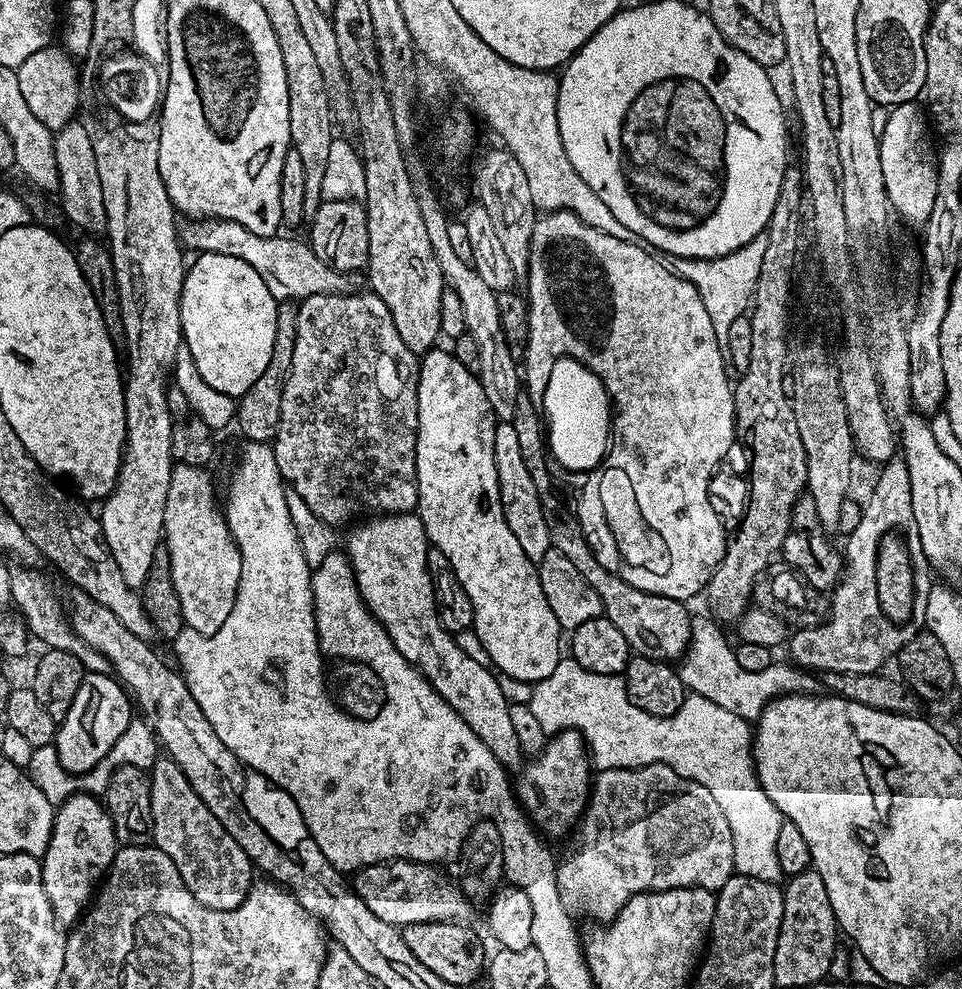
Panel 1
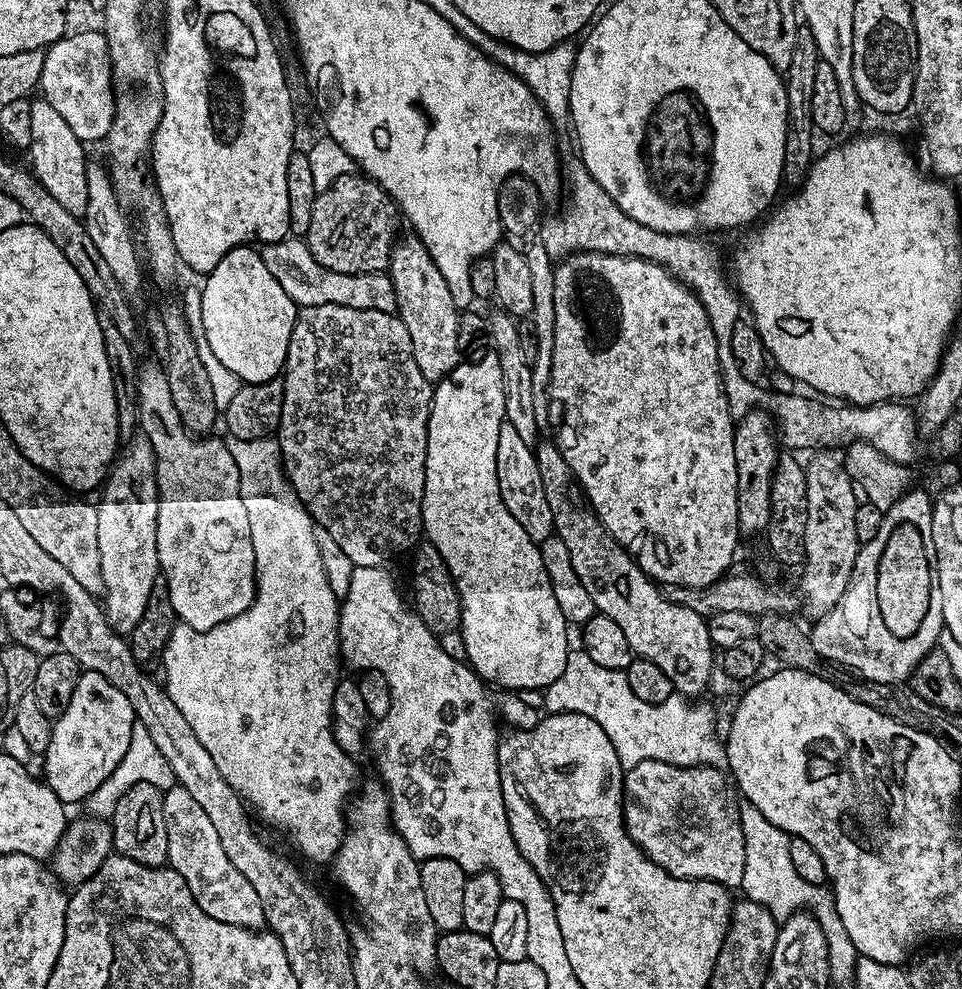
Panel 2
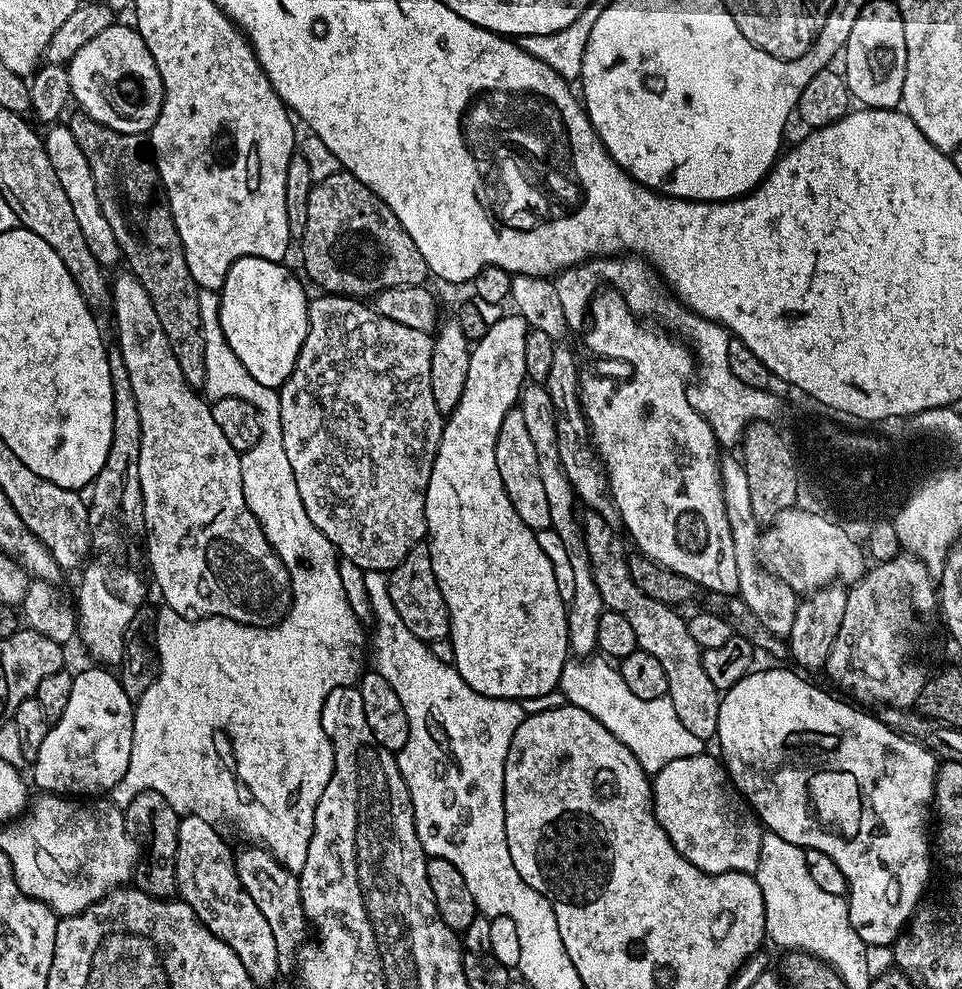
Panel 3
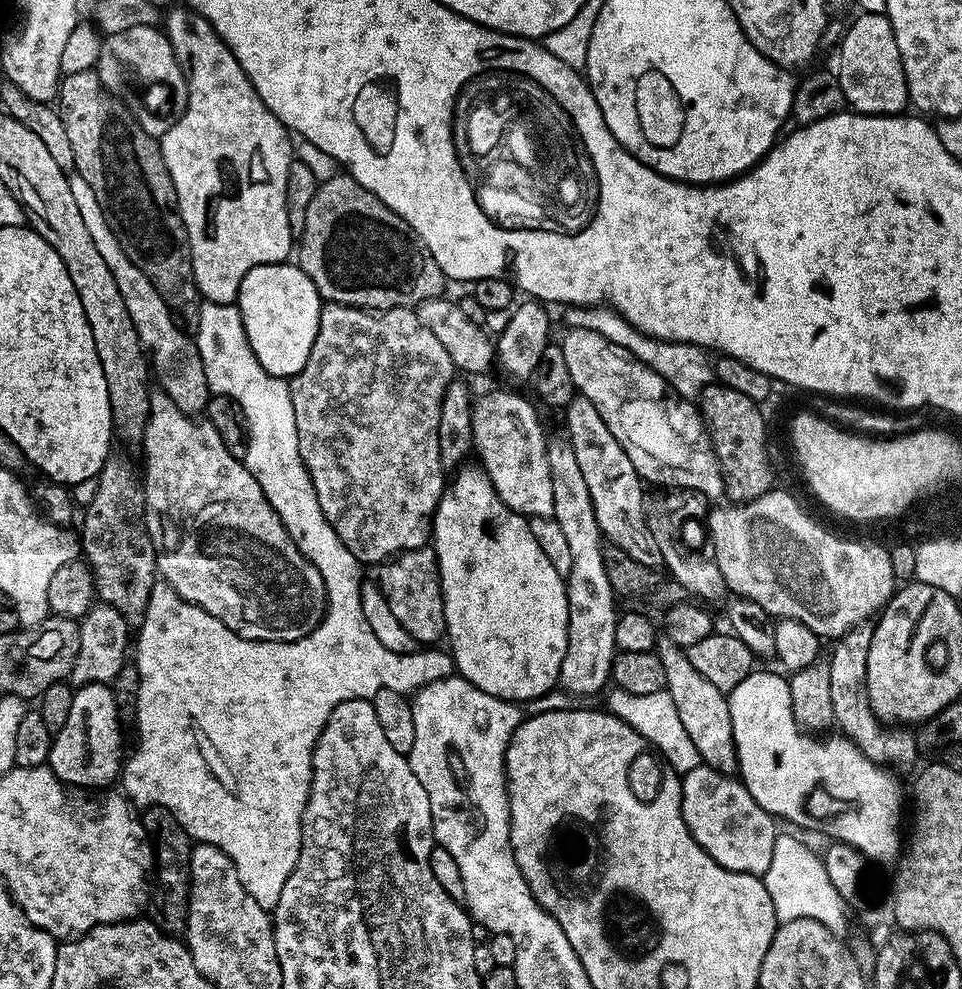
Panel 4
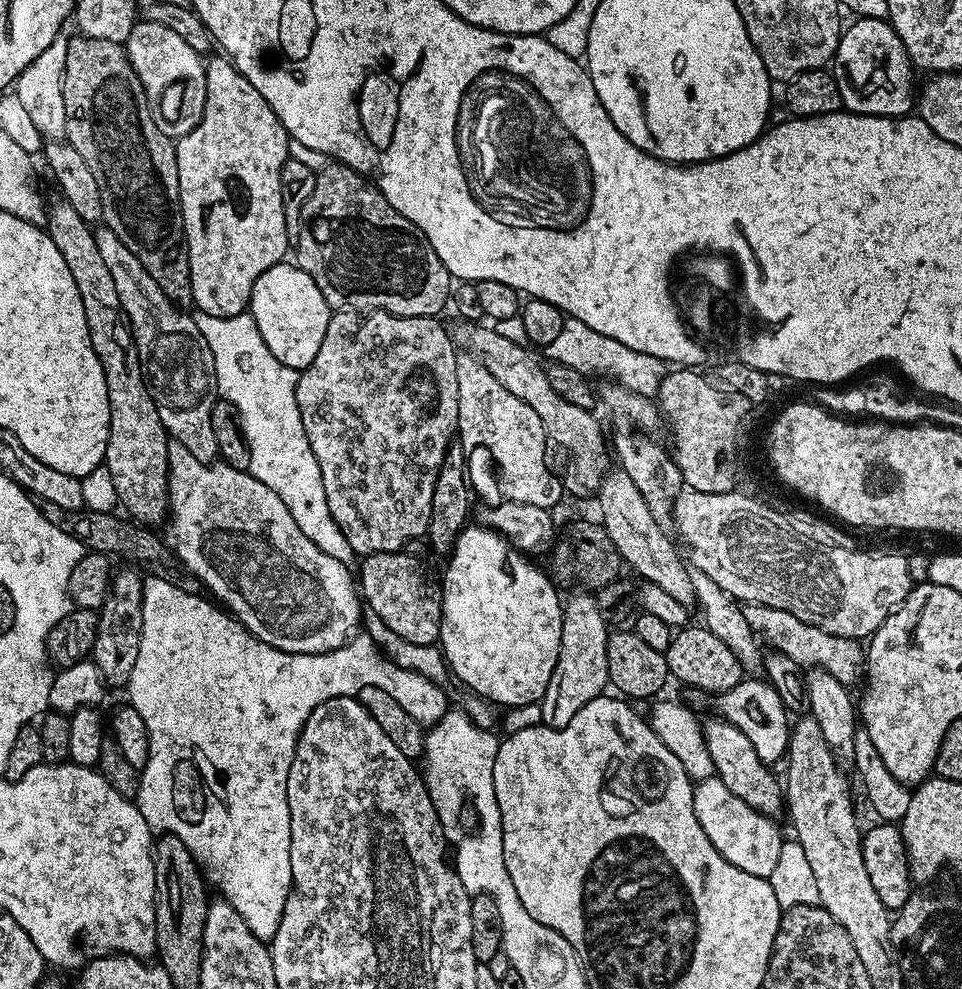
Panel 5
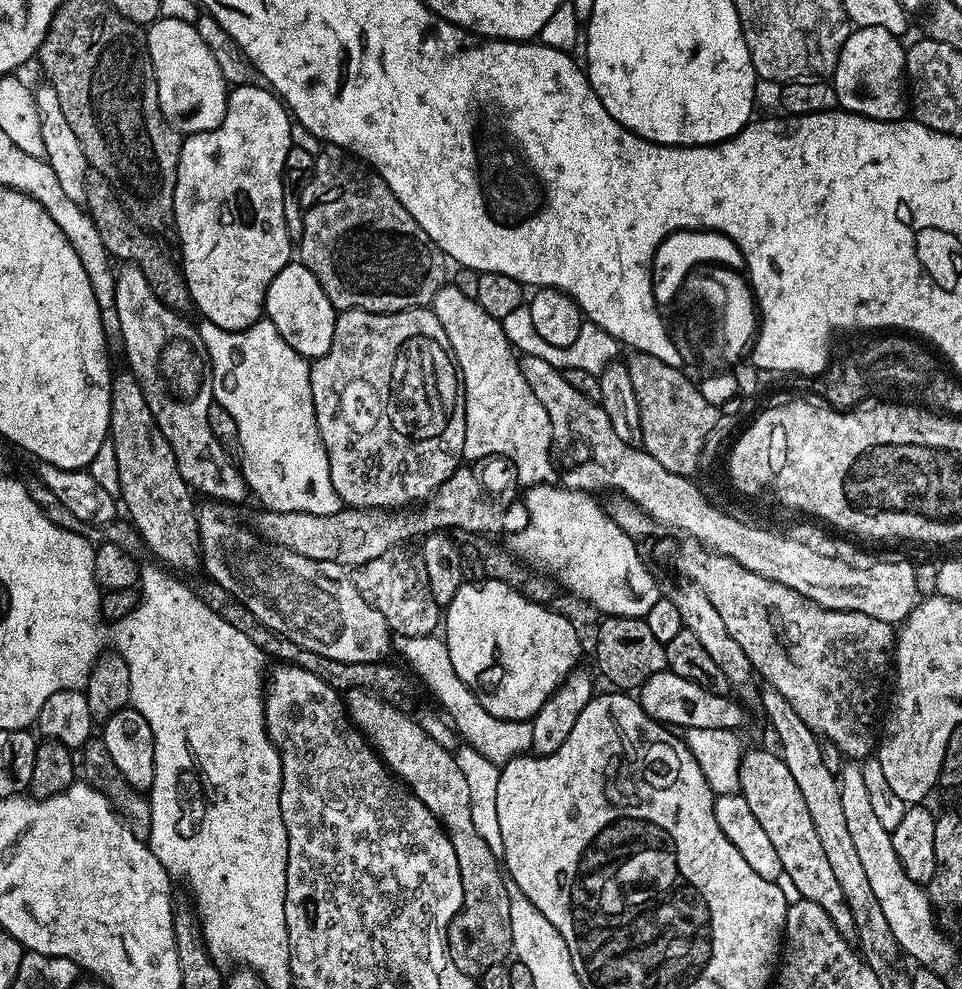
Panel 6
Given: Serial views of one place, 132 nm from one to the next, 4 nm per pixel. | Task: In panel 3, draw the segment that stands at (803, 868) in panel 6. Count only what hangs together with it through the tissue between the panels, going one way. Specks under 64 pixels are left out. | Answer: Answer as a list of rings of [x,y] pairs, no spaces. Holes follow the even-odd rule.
[[[591,510],[585,513],[582,516],[584,545],[605,609],[622,614],[622,618],[630,621],[637,649],[654,654],[654,658],[662,662],[662,670],[666,670],[668,683],[667,697],[678,718],[682,718],[682,726],[686,726],[686,730],[690,730],[690,734],[694,734],[699,740],[711,741],[718,730],[722,693],[714,686],[714,682],[710,682],[710,677],[702,666],[702,650],[690,634],[687,619],[683,615],[680,617],[673,605],[658,602],[650,598],[650,594],[642,594],[642,590],[634,586],[634,578],[630,578],[628,569],[628,556],[624,552],[625,537],[619,531],[616,533],[616,528],[599,513]]]

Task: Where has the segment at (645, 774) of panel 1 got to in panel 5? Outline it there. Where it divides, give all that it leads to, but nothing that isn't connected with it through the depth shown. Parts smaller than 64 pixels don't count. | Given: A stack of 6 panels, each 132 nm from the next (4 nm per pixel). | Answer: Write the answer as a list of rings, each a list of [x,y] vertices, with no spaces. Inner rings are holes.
[[[717,775],[699,781],[692,789],[692,797],[694,814],[698,814],[698,826],[706,830],[706,838],[714,842],[714,850],[718,850],[726,862],[738,866],[738,870],[746,870],[746,874],[765,878],[771,878],[774,870],[781,867],[780,851],[784,844],[780,841],[777,821],[773,817],[763,816],[758,810],[746,806],[746,802],[742,802],[738,794],[733,794]]]

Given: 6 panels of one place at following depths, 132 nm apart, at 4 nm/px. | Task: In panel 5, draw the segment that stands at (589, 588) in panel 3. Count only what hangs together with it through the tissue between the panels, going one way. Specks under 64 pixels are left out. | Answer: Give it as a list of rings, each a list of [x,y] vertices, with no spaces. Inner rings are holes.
[[[580,590],[577,596],[572,596],[563,601],[564,617],[562,618],[562,646],[558,650],[558,662],[554,666],[554,674],[550,678],[550,686],[546,686],[544,699],[540,701],[541,718],[549,728],[561,728],[586,706],[595,696],[601,695],[609,687],[608,663],[606,662],[606,646],[610,635],[609,621],[598,610],[595,595]]]

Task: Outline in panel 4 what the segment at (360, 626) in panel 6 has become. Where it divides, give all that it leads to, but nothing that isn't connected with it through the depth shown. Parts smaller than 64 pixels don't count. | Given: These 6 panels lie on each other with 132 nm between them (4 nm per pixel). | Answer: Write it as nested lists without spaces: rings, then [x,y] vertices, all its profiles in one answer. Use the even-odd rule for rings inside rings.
[[[153,391],[149,395],[149,400],[150,410],[142,441],[142,447],[144,447],[142,487],[144,490],[144,521],[156,551],[156,570],[159,579],[163,583],[169,584],[186,602],[206,610],[211,616],[218,618],[218,622],[222,622],[231,632],[238,633],[242,638],[247,640],[281,640],[282,642],[306,638],[306,634],[310,634],[316,629],[321,618],[324,617],[326,593],[322,574],[300,553],[295,540],[290,538],[286,526],[282,526],[274,506],[270,506],[266,494],[262,494],[262,486],[258,486],[254,474],[250,474],[243,459],[230,454],[230,450],[226,450],[226,442],[222,442],[222,438],[218,438],[218,430],[214,430],[214,426],[209,424],[207,419],[197,418],[195,415],[178,410],[178,406],[165,392]]]

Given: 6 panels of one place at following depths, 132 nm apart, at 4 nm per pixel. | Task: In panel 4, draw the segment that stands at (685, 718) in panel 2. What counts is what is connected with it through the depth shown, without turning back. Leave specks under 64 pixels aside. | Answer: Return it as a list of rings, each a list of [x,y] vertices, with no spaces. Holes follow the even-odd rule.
[[[613,687],[612,693],[608,696],[607,711],[614,713],[622,722],[629,724],[646,742],[651,744],[655,751],[661,756],[670,767],[683,774],[701,767],[700,755],[690,734],[682,727],[682,718],[678,718],[678,709],[674,707],[674,698],[670,698],[668,691],[655,692],[654,694],[630,694],[626,690]]]

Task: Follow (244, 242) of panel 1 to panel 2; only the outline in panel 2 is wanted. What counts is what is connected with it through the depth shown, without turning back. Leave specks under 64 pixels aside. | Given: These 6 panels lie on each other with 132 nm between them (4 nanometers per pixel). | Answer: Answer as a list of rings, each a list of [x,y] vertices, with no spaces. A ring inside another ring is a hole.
[[[285,238],[277,244],[263,245],[259,253],[270,274],[278,278],[278,286],[282,286],[282,290],[286,290],[286,294],[290,294],[292,301],[300,308],[337,304],[350,306],[350,310],[382,310],[390,313],[397,311],[394,282],[387,271],[342,274],[338,270],[330,270],[314,258],[307,243],[300,238]]]

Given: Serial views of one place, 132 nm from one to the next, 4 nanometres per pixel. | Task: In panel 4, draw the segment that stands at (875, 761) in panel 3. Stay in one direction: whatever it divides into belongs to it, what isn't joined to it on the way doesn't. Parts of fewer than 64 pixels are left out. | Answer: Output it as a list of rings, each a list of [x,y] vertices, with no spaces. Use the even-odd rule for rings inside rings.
[[[754,670],[742,682],[738,682],[732,692],[727,693],[727,698],[736,758],[742,762],[742,772],[744,768],[742,782],[762,810],[781,821],[789,820],[800,828],[817,828],[832,836],[828,838],[833,841],[857,848],[865,861],[891,865],[899,857],[902,851],[900,784],[891,780],[881,765],[866,758],[856,743],[843,734],[824,734],[819,738],[805,734],[792,713],[788,680],[776,672]]]

